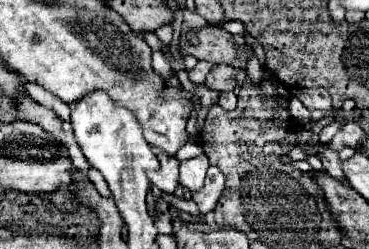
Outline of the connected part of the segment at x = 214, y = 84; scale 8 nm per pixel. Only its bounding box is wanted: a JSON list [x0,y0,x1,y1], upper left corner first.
[206,65,236,91]

